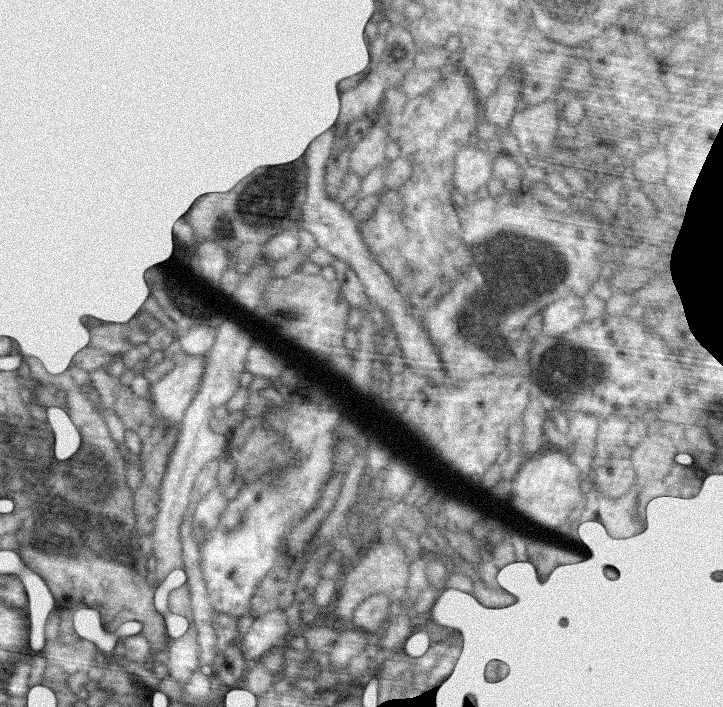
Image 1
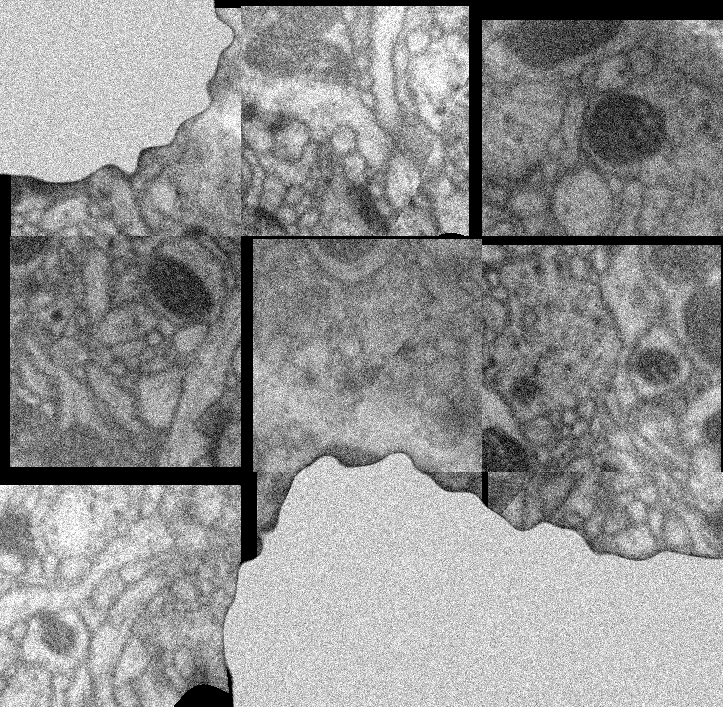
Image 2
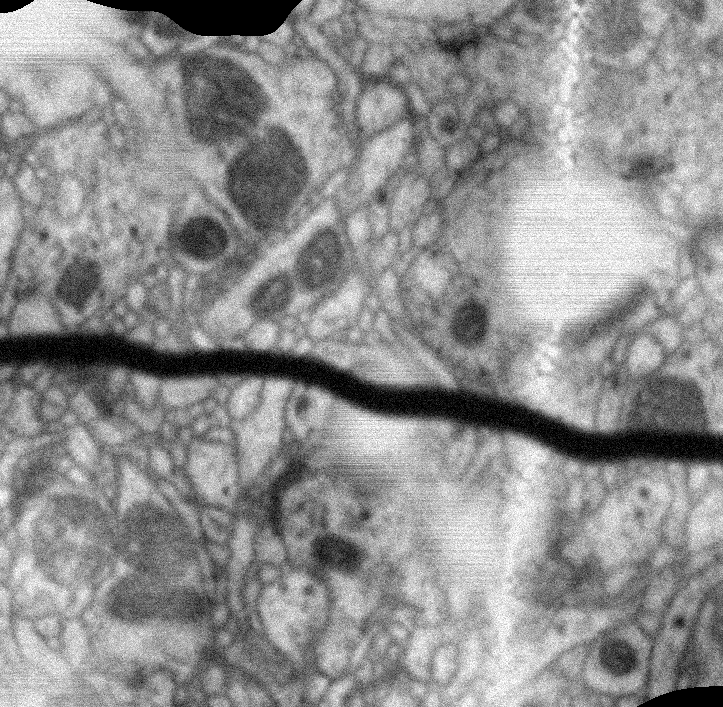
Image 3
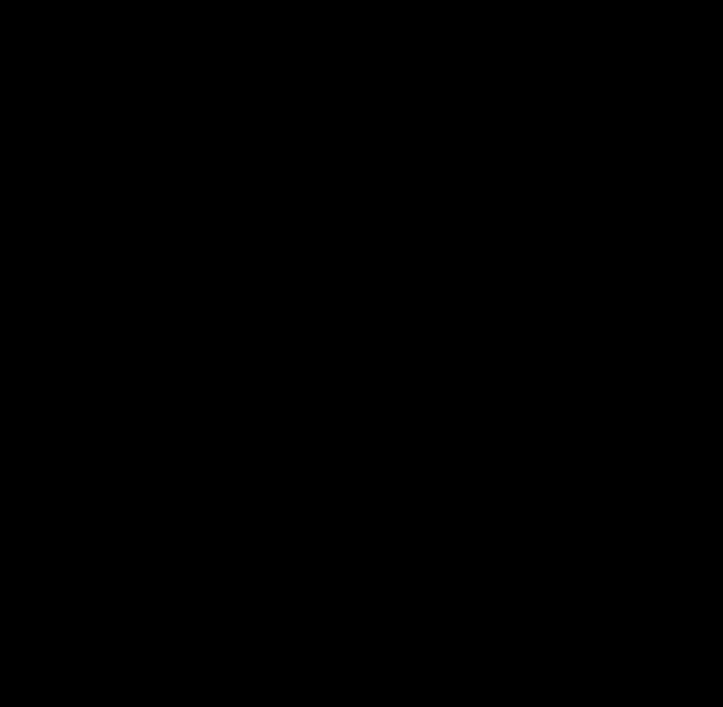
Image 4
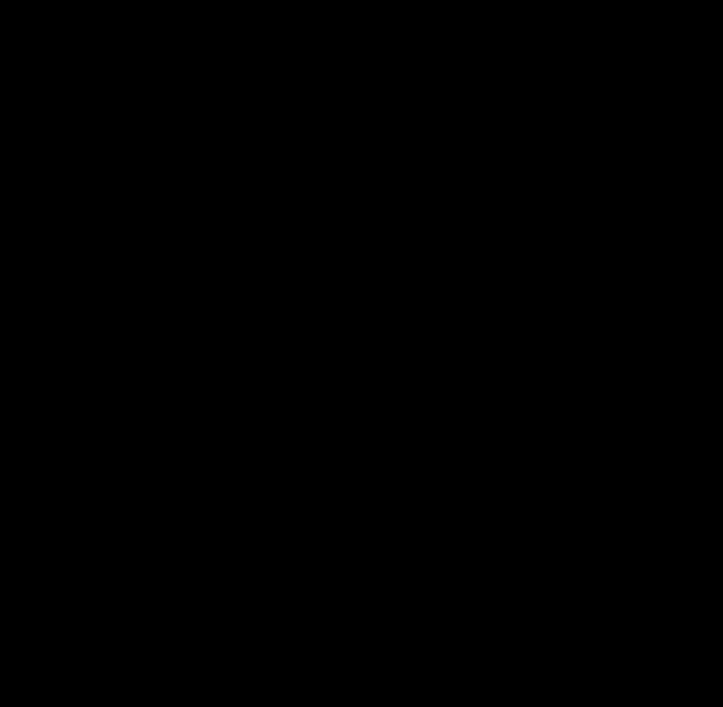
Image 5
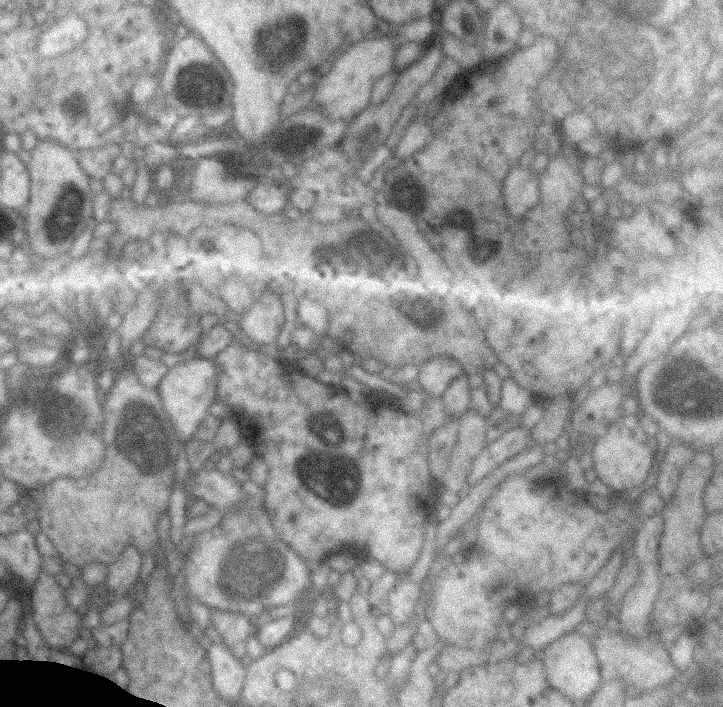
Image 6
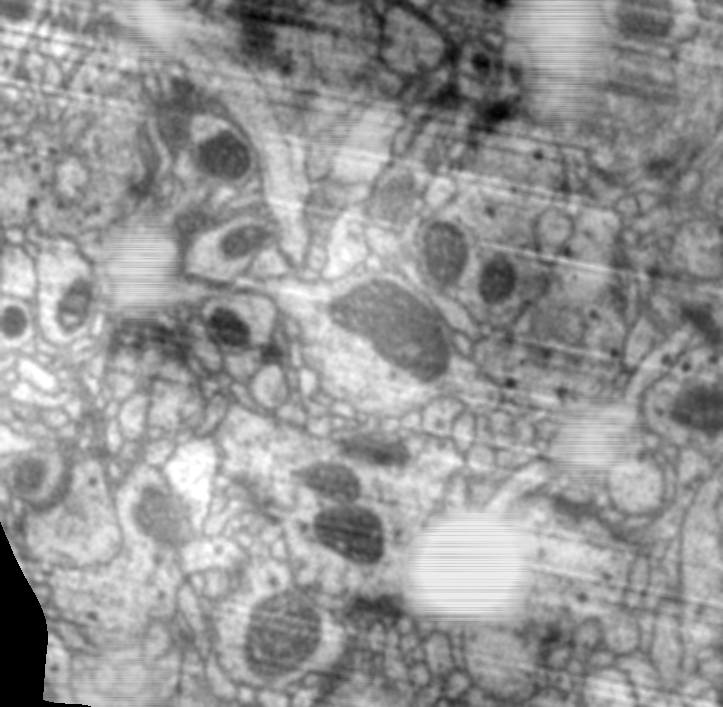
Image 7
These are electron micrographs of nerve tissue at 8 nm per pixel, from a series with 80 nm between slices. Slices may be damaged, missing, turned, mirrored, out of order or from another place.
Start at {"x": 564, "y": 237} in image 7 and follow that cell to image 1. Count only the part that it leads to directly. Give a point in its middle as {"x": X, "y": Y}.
{"x": 472, "y": 168}

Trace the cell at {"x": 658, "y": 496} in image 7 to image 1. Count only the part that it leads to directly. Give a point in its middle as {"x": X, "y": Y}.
{"x": 544, "y": 487}

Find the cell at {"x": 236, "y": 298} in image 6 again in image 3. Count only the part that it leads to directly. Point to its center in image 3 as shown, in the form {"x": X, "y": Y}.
{"x": 186, "y": 384}

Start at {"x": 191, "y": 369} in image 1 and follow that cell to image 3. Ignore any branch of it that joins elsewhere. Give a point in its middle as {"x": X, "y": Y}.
{"x": 211, "y": 470}

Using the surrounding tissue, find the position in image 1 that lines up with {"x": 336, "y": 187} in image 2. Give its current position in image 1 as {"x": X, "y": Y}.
{"x": 116, "y": 672}

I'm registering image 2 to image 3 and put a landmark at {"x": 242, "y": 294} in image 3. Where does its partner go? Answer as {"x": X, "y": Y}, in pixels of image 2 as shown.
{"x": 687, "y": 423}

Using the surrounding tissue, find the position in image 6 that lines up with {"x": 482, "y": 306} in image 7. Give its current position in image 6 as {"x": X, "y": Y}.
{"x": 467, "y": 272}

